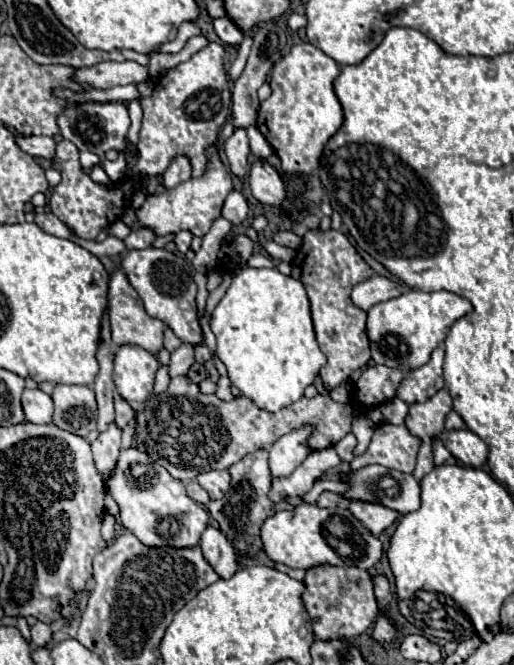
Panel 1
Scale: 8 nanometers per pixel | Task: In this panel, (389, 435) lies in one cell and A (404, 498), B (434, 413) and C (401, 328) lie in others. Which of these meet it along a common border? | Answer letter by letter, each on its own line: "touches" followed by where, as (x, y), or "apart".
A: touches (383, 466)
B: touches (412, 434)
C: apart

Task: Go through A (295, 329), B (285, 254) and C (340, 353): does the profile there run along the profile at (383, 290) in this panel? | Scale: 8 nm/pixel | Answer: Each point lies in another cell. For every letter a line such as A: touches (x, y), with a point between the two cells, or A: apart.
A: apart
B: apart
C: touches (351, 292)

